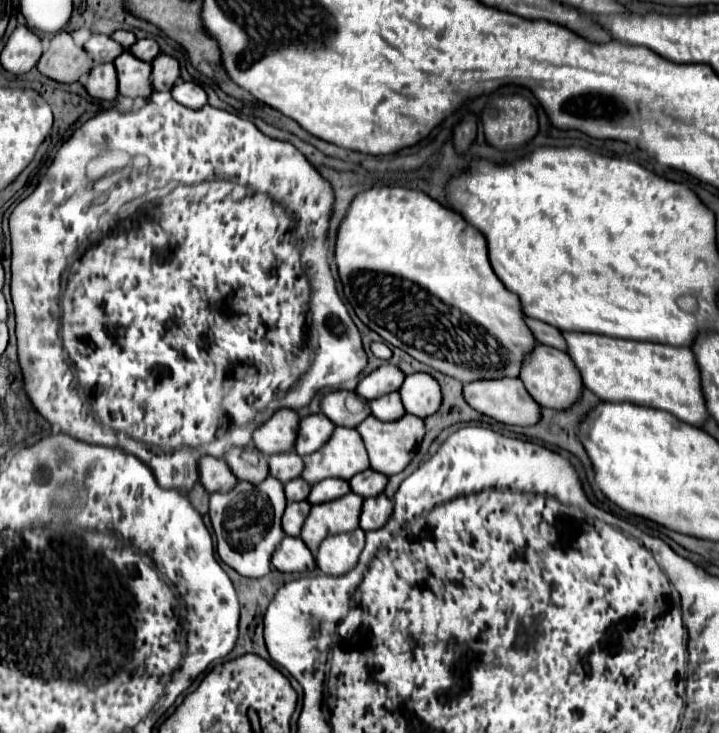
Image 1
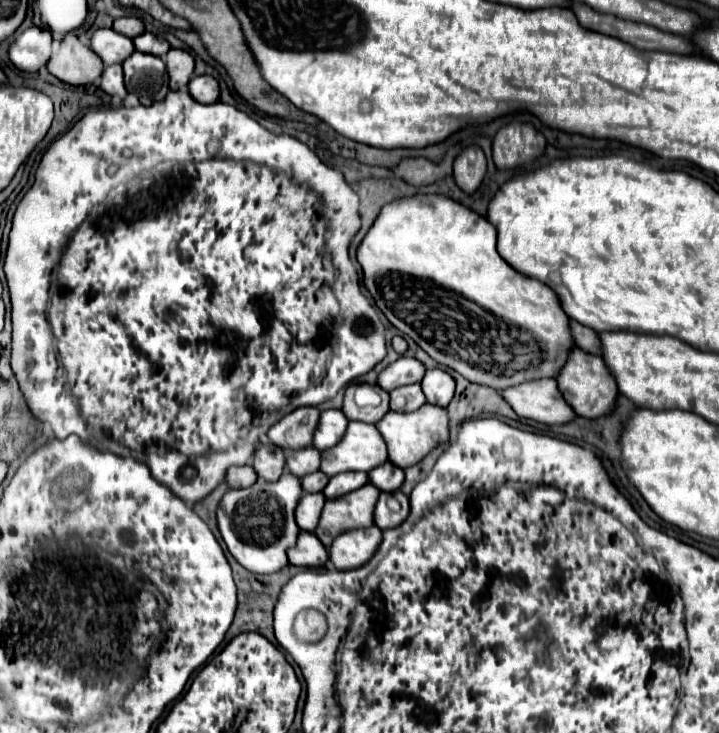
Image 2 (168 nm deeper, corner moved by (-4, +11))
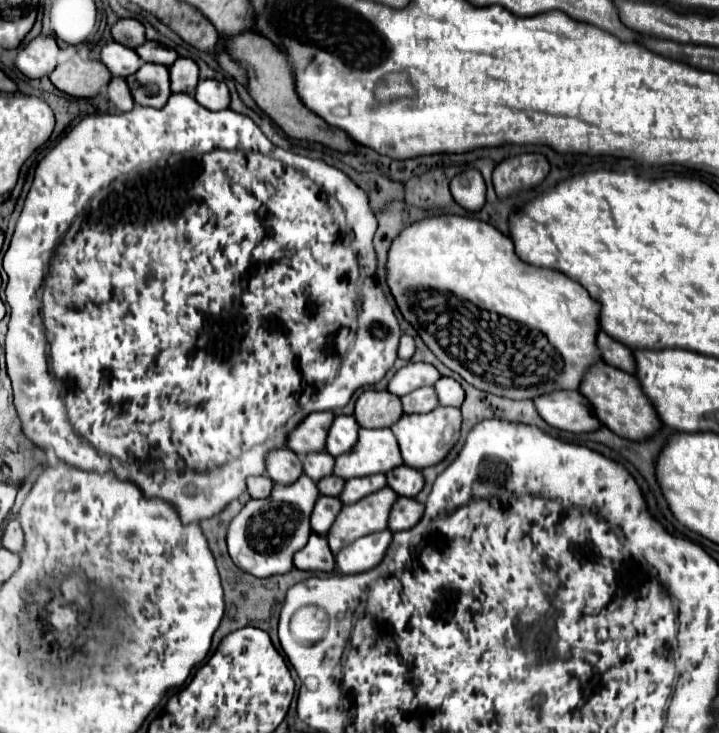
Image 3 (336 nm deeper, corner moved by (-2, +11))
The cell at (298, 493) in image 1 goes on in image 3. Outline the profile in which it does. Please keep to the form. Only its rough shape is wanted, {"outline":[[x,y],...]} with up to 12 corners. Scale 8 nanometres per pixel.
{"outline":[[331,474],[317,482],[325,496],[339,496],[343,478]]}

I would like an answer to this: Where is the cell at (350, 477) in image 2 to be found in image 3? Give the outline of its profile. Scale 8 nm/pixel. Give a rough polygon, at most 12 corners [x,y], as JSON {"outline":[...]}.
{"outline":[[385,474],[351,478],[339,500],[353,504],[385,486]]}

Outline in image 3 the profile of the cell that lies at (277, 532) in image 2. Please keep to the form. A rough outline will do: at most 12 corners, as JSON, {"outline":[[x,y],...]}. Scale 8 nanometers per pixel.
{"outline":[[309,476],[273,486],[229,522],[235,566],[285,574],[311,534]]}

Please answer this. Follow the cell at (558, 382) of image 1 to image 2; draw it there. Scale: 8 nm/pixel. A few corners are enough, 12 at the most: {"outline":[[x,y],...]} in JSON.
{"outline":[[581,348],[557,374],[579,416],[609,416],[617,382],[601,356]]}

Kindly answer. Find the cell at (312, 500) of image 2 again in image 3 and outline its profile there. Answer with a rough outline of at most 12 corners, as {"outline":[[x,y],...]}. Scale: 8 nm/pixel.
{"outline":[[319,496],[311,512],[311,530],[325,536],[341,502]]}

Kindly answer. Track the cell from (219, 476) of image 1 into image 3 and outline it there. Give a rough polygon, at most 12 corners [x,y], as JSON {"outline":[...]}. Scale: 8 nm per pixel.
{"outline":[[267,476],[247,478],[247,494],[263,498],[273,482]]}

